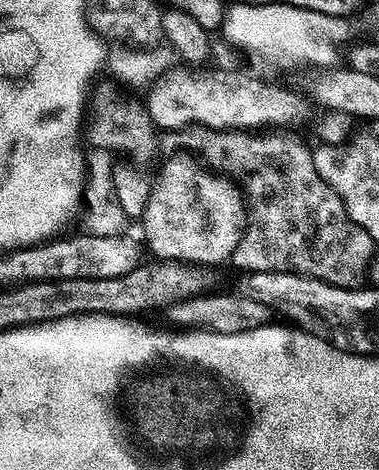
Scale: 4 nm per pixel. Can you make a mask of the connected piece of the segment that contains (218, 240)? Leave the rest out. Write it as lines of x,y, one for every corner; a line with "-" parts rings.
174,153
167,159
170,160
158,171
158,180
157,177
153,180
147,208
140,218
142,231
146,234
145,246
148,251
150,246
150,251
154,254
151,256
159,260
179,259
181,263
199,265
222,263
225,259
227,262
233,256
236,245
242,240
242,233
248,222
248,203
244,198
243,188
241,191
234,184
237,182
225,174
206,171
207,164
197,154

